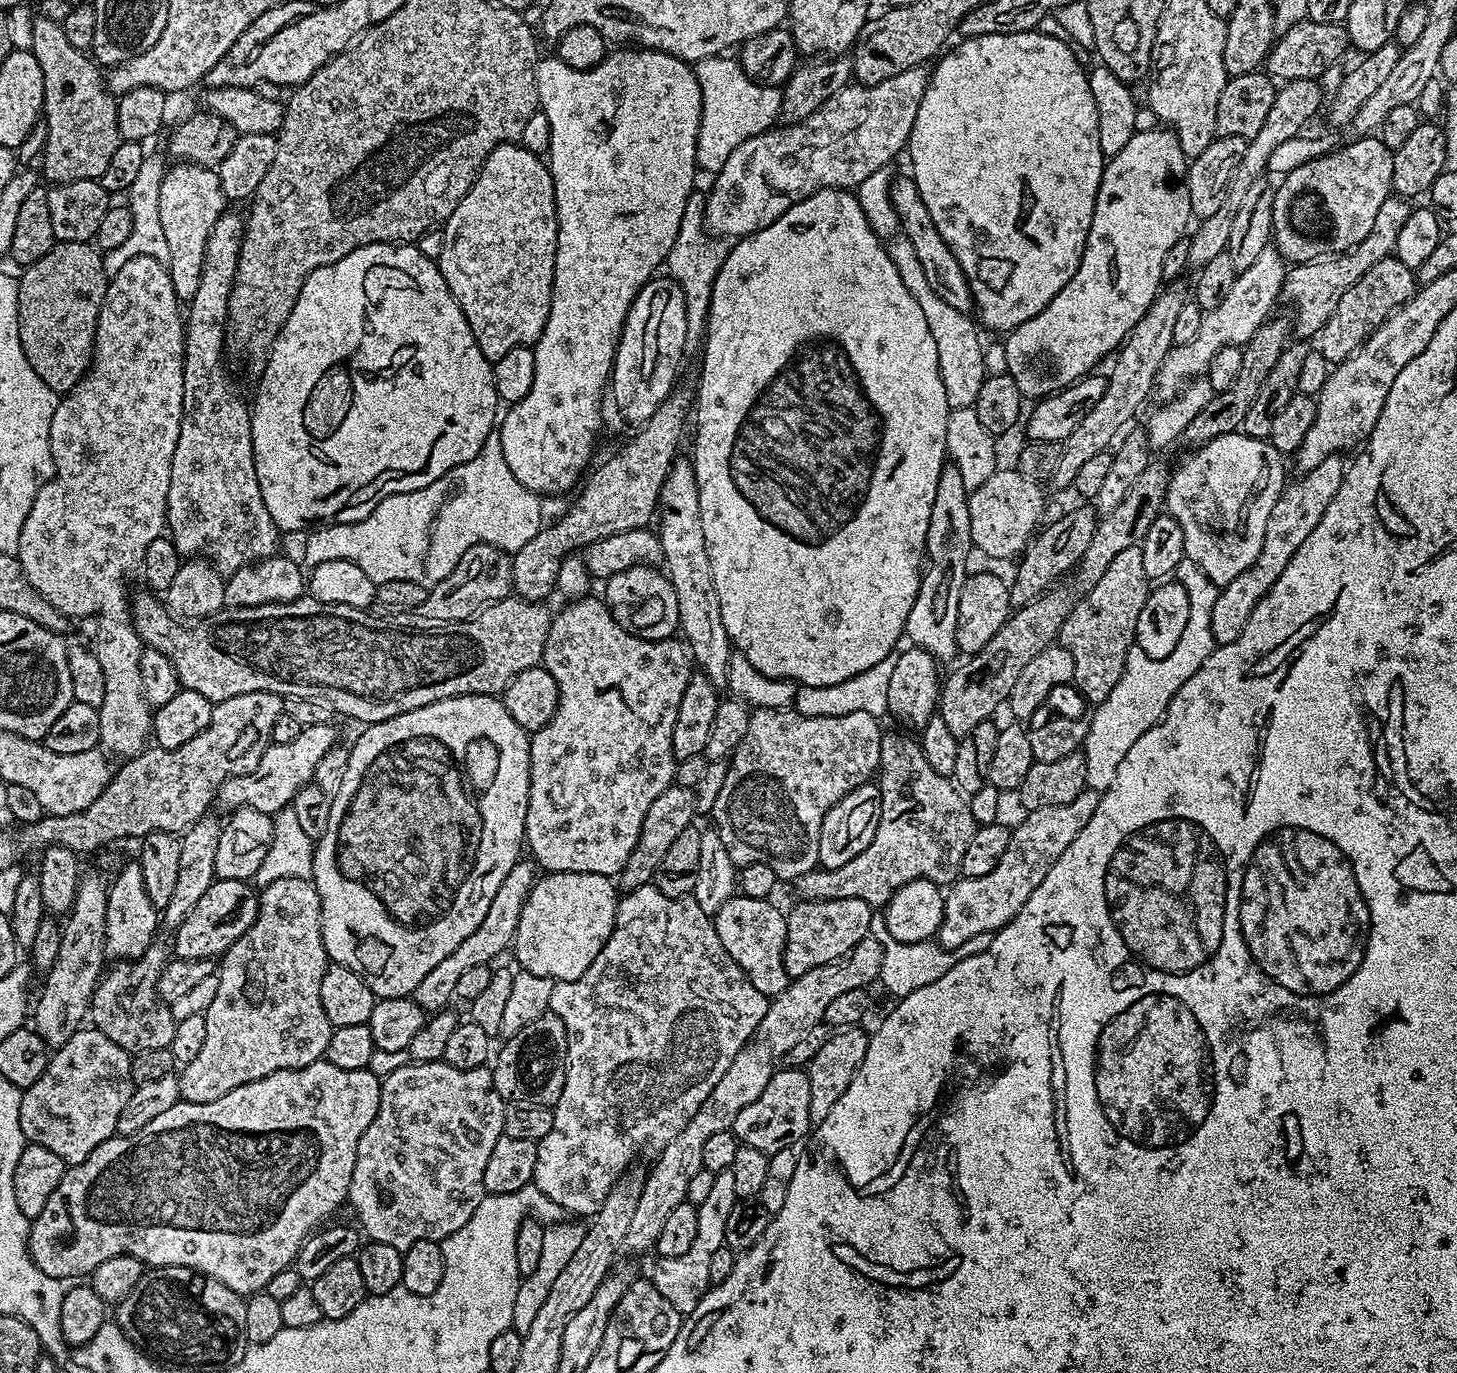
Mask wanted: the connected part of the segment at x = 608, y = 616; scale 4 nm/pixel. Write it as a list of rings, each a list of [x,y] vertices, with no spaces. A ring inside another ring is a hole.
[[[595,595],[579,597],[571,602],[565,603],[564,609],[558,611],[552,617],[552,625],[550,626],[550,634],[546,634],[546,646],[544,647],[544,658],[542,667],[554,677],[554,682],[558,682],[558,710],[554,710],[554,718],[550,718],[550,722],[546,722],[546,726],[542,726],[542,730],[531,733],[528,749],[530,750],[530,798],[528,799],[528,813],[526,814],[526,826],[524,827],[524,835],[526,837],[527,851],[532,851],[531,859],[535,861],[545,873],[550,872],[585,872],[586,874],[602,874],[609,878],[619,877],[621,870],[626,866],[626,858],[630,858],[630,850],[634,850],[634,846],[638,842],[638,834],[642,830],[642,822],[646,822],[646,810],[650,810],[650,805],[654,803],[654,798],[658,798],[658,794],[662,794],[662,790],[669,788],[676,779],[676,762],[677,758],[672,749],[672,739],[674,738],[674,721],[678,718],[678,706],[682,702],[682,694],[686,691],[686,682],[690,682],[690,678],[694,675],[694,664],[690,659],[690,653],[679,639],[669,638],[667,640],[647,640],[641,636],[635,636],[633,632],[627,632],[622,626],[618,626],[618,622],[612,616],[612,609],[608,607],[603,599],[597,598]]]

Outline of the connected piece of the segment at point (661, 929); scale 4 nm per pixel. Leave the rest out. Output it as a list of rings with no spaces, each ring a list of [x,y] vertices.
[[[655,883],[625,891],[616,905],[616,929],[610,934],[606,946],[602,946],[598,958],[590,962],[590,970],[586,970],[586,974],[582,974],[582,978],[577,980],[557,980],[552,985],[548,1007],[555,1016],[562,1018],[562,1026],[566,1026],[566,1082],[562,1086],[558,1102],[552,1108],[554,1126],[550,1134],[546,1134],[546,1138],[539,1140],[536,1146],[536,1161],[532,1175],[536,1188],[542,1190],[546,1198],[558,1202],[558,1206],[562,1206],[565,1213],[577,1212],[585,1218],[595,1214],[602,1206],[602,1202],[606,1202],[610,1190],[617,1187],[618,1181],[625,1175],[623,1172],[631,1166],[632,1159],[643,1148],[659,1150],[674,1138],[678,1138],[678,1134],[682,1134],[686,1122],[690,1122],[690,1118],[698,1114],[698,1106],[702,1106],[702,1102],[710,1098],[710,1090],[718,1086],[718,1078],[722,1078],[722,1074],[730,1070],[730,1062],[734,1062],[741,1048],[751,1041],[748,1039],[757,1035],[762,1018],[768,1009],[768,1001],[769,997],[754,990],[754,982],[746,978],[738,962],[734,962],[734,958],[726,954],[726,946],[722,946],[722,938],[718,938],[713,917],[704,912],[702,906],[698,906],[698,902],[692,899],[691,895],[667,896],[656,888]]]

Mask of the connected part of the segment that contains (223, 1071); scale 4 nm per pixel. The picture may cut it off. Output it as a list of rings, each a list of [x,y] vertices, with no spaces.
[[[278,878],[260,893],[260,905],[254,926],[224,951],[218,964],[218,994],[205,1010],[206,1038],[194,1062],[183,1065],[179,1073],[180,1098],[205,1104],[238,1090],[238,1086],[258,1082],[278,1070],[305,1068],[321,1059],[330,1042],[333,1026],[322,1010],[320,987],[322,974],[329,966],[328,955],[322,942],[320,899],[311,880]]]

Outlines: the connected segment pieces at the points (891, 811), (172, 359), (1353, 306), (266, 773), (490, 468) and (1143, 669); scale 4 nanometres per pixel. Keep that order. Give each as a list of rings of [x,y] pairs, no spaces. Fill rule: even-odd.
[[[888,731],[881,735],[878,783],[880,817],[878,830],[874,830],[874,838],[870,838],[870,846],[866,846],[862,854],[850,858],[846,866],[813,870],[799,876],[794,882],[794,888],[800,900],[858,898],[873,906],[884,906],[897,890],[915,880],[928,880],[937,886],[948,886],[960,876],[966,846],[970,846],[970,838],[974,838],[978,827],[976,819],[972,816],[969,801],[960,789],[949,777],[938,774],[938,770],[926,762],[926,754],[913,737],[911,740],[900,732]]]
[[[139,256],[130,258],[118,274],[110,277],[106,298],[102,302],[102,310],[98,314],[96,327],[96,347],[92,349],[91,372],[85,375],[61,399],[54,410],[54,418],[50,418],[50,450],[52,451],[52,465],[56,467],[56,474],[38,490],[34,498],[34,506],[30,506],[30,514],[26,514],[26,522],[22,522],[22,534],[18,538],[16,559],[20,561],[20,571],[23,572],[30,586],[54,606],[63,616],[79,618],[86,615],[97,615],[101,628],[94,641],[95,651],[100,658],[102,674],[106,678],[106,695],[100,703],[100,743],[99,747],[113,757],[131,758],[143,752],[150,740],[152,730],[153,709],[146,702],[142,692],[142,654],[145,643],[136,633],[132,624],[132,609],[130,607],[130,591],[128,592],[127,576],[139,569],[144,562],[146,546],[154,542],[165,531],[168,514],[168,495],[170,494],[170,462],[174,462],[174,446],[178,446],[178,430],[182,426],[182,394],[184,393],[184,326],[186,320],[182,315],[182,302],[176,297],[171,271],[165,261]]]
[[[1394,254],[1382,258],[1382,262],[1370,266],[1370,270],[1366,270],[1366,274],[1362,274],[1362,278],[1358,278],[1358,282],[1354,282],[1354,286],[1350,286],[1346,294],[1342,294],[1334,314],[1326,318],[1326,326],[1322,326],[1315,337],[1315,351],[1320,352],[1322,358],[1326,358],[1332,366],[1350,358],[1350,354],[1360,349],[1366,338],[1370,338],[1370,334],[1374,334],[1374,330],[1378,330],[1378,326],[1386,322],[1394,309],[1401,308],[1413,296],[1417,287],[1413,269],[1407,268]]]
[[[319,724],[318,726],[310,726],[309,728],[301,728],[298,738],[294,738],[294,742],[282,742],[281,744],[271,743],[268,749],[262,754],[262,762],[258,762],[258,766],[252,772],[247,772],[241,776],[229,776],[226,782],[222,782],[222,786],[216,795],[216,804],[219,807],[228,808],[227,810],[235,810],[246,807],[254,810],[262,810],[269,814],[275,814],[291,805],[294,794],[302,787],[313,783],[312,775],[318,766],[318,762],[322,762],[322,758],[326,758],[326,750],[337,747],[335,727],[332,724]]]
[[[493,434],[470,462],[454,466],[438,482],[430,482],[422,490],[387,496],[366,518],[353,524],[313,527],[303,537],[303,563],[354,562],[376,585],[401,580],[434,586],[458,566],[470,546],[493,544],[509,554],[522,550],[542,527],[540,504],[541,497],[514,478],[506,454],[502,454],[500,437]]]
[[[1187,558],[1177,566],[1174,580],[1186,590],[1186,598],[1190,598],[1190,619],[1182,629],[1178,646],[1174,646],[1166,658],[1150,658],[1135,646],[1130,649],[1126,654],[1122,676],[1115,683],[1114,690],[1110,690],[1101,704],[1095,705],[1082,745],[1086,758],[1084,782],[1091,791],[1105,792],[1110,782],[1114,782],[1114,774],[1118,774],[1118,765],[1122,763],[1122,758],[1126,758],[1130,746],[1134,746],[1134,742],[1138,742],[1138,738],[1142,738],[1150,726],[1164,717],[1164,711],[1170,706],[1170,698],[1182,690],[1182,682],[1188,681],[1218,647],[1210,630],[1210,614],[1214,614],[1217,584],[1210,582],[1204,571]]]

